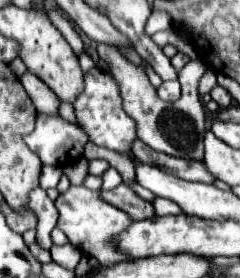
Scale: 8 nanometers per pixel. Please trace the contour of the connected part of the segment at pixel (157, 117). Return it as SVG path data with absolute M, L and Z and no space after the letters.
M99 44L97 51L109 66L109 72L121 86L123 96L123 108L125 112L137 122L137 136L153 150L161 150L169 156L185 158L185 160L203 160L203 134L205 134L205 108L197 94L197 82L205 72L205 66L199 60L191 60L187 64L187 90L183 90L181 98L171 104L159 100L153 84L145 76L145 70L141 66L131 64L125 60L119 50L111 45Z

